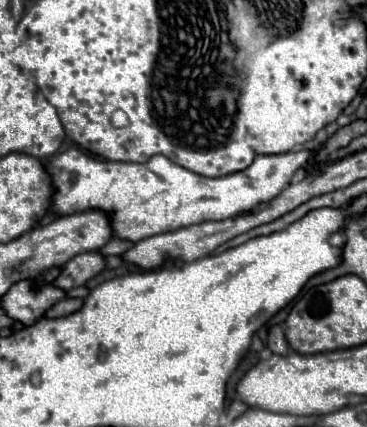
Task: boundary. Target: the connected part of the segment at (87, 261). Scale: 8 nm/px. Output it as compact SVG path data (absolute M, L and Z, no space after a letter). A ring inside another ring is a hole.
M100 251L76 255L62 267L62 275L56 279L56 285L66 291L72 287L80 287L88 279L98 275L104 267L106 267L106 257Z

